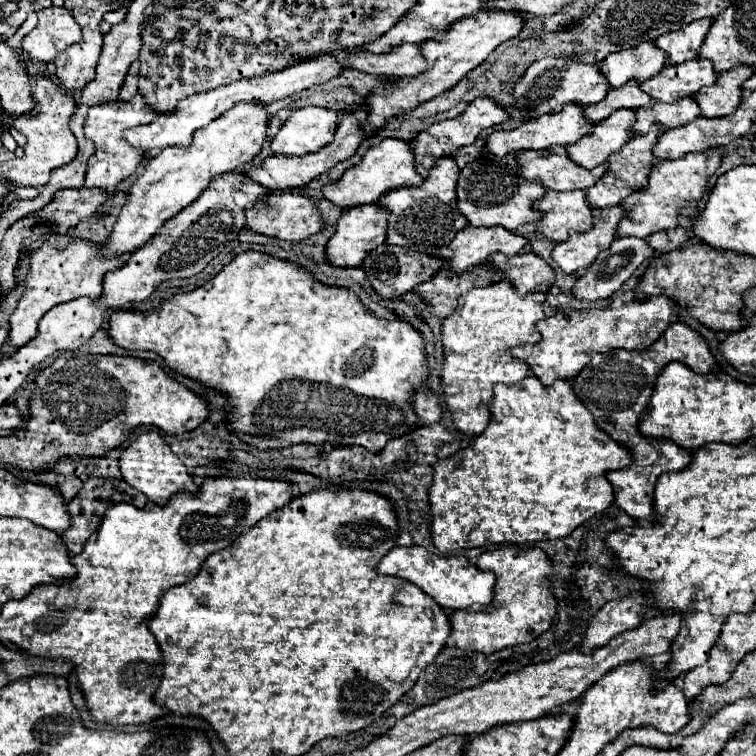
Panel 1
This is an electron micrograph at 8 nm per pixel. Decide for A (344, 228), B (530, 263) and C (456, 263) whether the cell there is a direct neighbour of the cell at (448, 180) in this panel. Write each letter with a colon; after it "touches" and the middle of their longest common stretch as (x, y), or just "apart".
A: touches (387, 220)
B: apart
C: touches (451, 240)

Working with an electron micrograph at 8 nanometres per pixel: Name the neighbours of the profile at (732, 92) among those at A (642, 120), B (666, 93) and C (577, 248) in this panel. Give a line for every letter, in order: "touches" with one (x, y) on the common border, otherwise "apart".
A: touches (698, 104)
B: touches (708, 85)
C: apart

